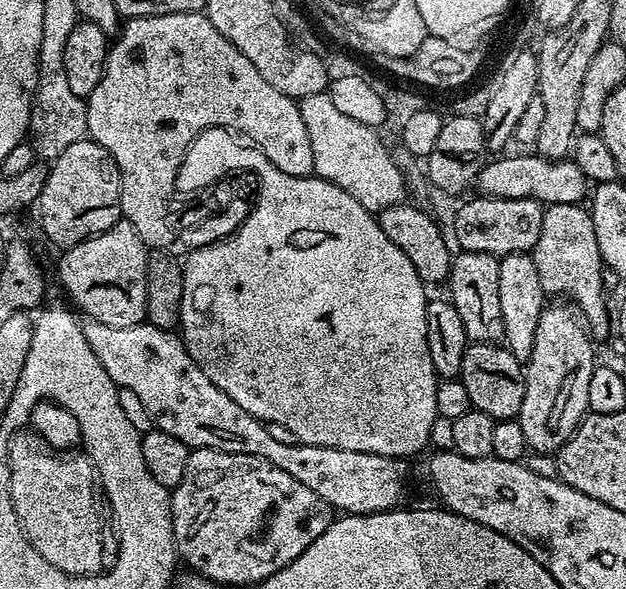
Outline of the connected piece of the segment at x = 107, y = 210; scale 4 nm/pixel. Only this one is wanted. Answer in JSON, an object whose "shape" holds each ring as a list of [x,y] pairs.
{"shape":[[[89,138],[72,142],[72,146],[49,165],[37,212],[42,219],[43,234],[58,250],[76,246],[119,223],[123,219],[122,183],[112,154]]]}

